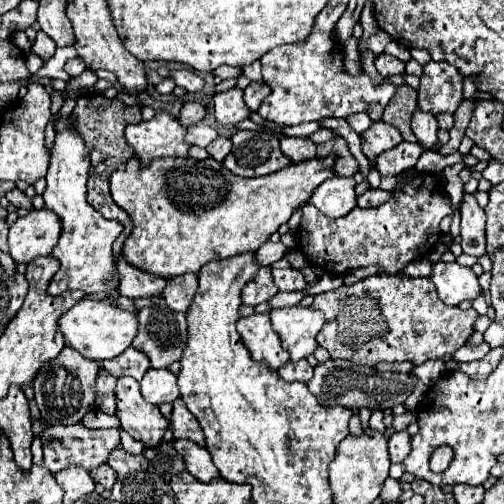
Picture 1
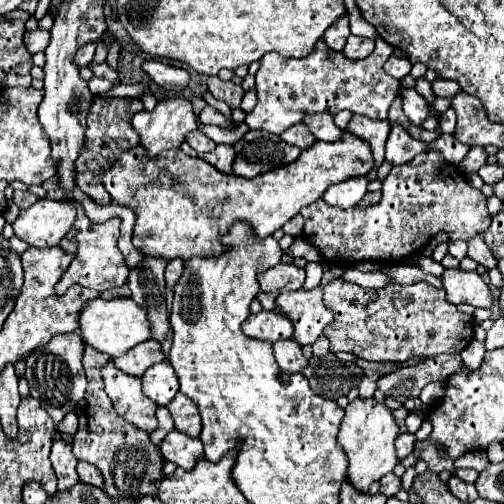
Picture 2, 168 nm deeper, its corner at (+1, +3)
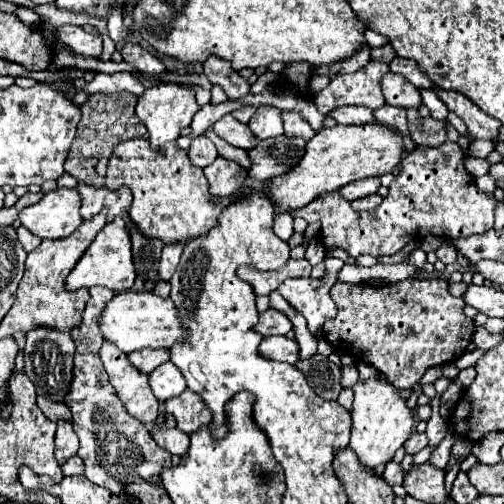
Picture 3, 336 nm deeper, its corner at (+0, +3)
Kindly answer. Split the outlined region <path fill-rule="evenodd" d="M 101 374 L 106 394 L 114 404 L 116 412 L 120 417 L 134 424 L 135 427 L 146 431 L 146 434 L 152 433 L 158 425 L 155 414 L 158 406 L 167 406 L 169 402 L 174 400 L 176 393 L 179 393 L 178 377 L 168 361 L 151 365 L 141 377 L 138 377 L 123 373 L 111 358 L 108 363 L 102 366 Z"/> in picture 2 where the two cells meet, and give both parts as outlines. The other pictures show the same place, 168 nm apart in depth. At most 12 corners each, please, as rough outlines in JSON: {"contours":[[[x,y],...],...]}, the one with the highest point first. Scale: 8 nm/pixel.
{"contours":[[[112,358],[102,366],[106,394],[119,416],[146,434],[158,405],[141,377]],[[168,361],[151,365],[141,379],[144,395],[167,406],[179,393]]]}

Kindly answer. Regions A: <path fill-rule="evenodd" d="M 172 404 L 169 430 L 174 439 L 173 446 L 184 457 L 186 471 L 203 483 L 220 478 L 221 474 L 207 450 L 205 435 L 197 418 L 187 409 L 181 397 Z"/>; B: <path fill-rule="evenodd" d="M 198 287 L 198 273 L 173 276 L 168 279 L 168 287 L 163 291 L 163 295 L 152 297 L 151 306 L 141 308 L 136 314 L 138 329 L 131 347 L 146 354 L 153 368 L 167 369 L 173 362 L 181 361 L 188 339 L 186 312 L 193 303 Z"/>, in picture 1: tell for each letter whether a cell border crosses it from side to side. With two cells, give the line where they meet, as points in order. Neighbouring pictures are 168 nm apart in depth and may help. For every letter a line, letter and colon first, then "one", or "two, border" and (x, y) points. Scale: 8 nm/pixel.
A: two, border (174, 439), (190, 439), (205, 447)
B: two, border (162, 295), (163, 300), (170, 307), (185, 313)

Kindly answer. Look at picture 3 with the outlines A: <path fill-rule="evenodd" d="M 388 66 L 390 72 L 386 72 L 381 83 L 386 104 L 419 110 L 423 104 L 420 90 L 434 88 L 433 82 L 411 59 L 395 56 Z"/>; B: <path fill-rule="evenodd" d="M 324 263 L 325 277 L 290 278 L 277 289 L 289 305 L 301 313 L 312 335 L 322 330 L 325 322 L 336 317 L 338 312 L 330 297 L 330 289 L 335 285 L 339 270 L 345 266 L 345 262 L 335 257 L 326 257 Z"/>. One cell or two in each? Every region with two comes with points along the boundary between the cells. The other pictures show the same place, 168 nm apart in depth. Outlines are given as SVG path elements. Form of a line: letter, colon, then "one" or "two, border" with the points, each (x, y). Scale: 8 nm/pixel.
A: two, border (390, 72), (401, 74), (419, 90)
B: one

